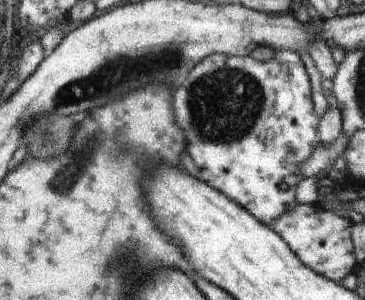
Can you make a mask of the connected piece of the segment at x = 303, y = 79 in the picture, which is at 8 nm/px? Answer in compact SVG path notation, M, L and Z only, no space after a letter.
M290 50L275 51L275 56L270 61L256 61L250 56L227 56L224 54L210 54L202 61L199 61L190 75L184 79L184 83L176 89L174 93L174 113L176 113L176 123L184 131L186 143L188 143L188 153L194 161L194 165L200 169L200 179L211 185L216 191L223 193L239 206L242 206L248 213L251 213L258 221L270 227L278 218L281 218L286 212L292 211L298 205L295 193L297 183L304 179L299 168L315 152L315 149L321 145L318 135L319 117L314 112L312 104L310 78L306 74L306 68L300 59L298 52Z

